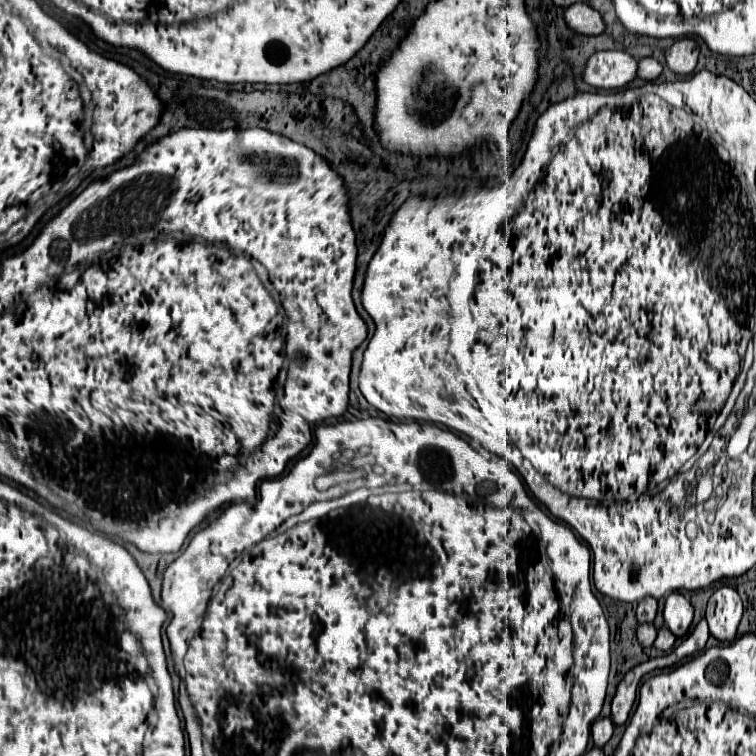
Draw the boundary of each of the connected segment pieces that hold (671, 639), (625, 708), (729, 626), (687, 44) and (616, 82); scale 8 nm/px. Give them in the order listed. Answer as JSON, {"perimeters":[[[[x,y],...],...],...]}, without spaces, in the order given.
{"perimeters":[[[[662,627],[658,631],[658,637],[654,641],[654,647],[660,649],[660,651],[670,651],[674,647],[674,643],[676,643],[676,635],[668,627]]],[[[655,658],[641,663],[624,675],[624,679],[618,685],[618,691],[612,699],[612,721],[616,725],[626,723],[626,719],[632,711],[632,705],[636,701],[636,693],[638,693],[638,685],[640,685],[642,677],[654,670]]],[[[720,587],[708,601],[706,621],[712,637],[718,641],[734,641],[742,619],[742,599],[732,587]]],[[[692,37],[678,39],[668,51],[666,51],[666,65],[676,73],[692,73],[698,63],[700,47]]],[[[598,51],[590,57],[584,79],[600,89],[622,89],[636,79],[638,59],[626,51]]]]}

